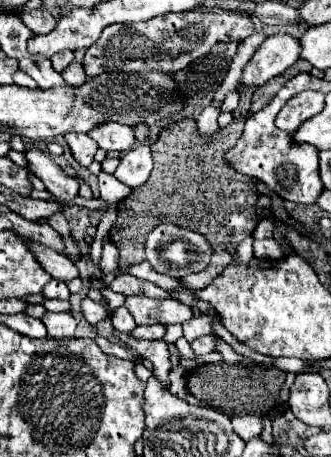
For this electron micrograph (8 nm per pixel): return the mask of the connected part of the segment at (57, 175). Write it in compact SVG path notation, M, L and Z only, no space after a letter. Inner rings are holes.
M29 148L29 150L25 150L25 160L27 160L29 170L31 170L39 180L43 180L45 188L47 188L55 198L59 198L61 202L67 202L67 200L77 198L77 194L79 194L79 182L77 182L75 178L67 176L67 174L51 160L51 156L43 154L43 152L37 150L37 148Z

